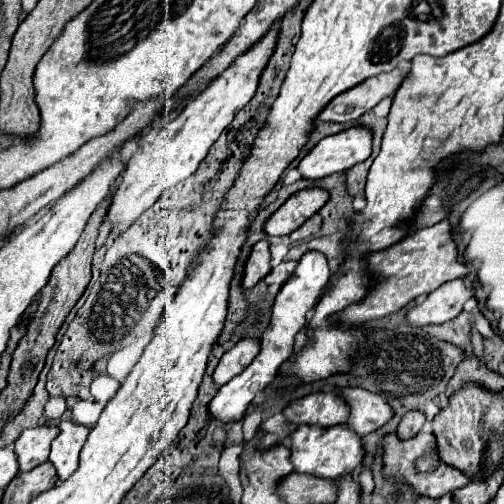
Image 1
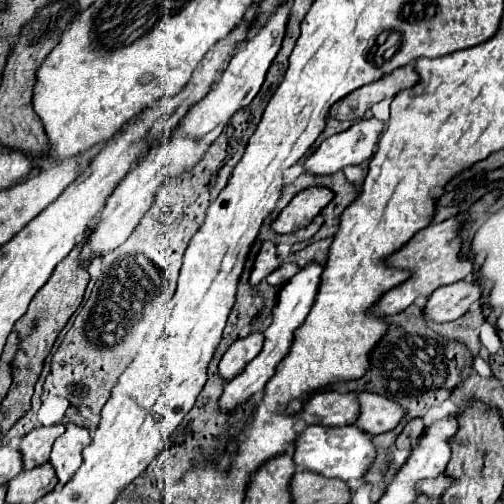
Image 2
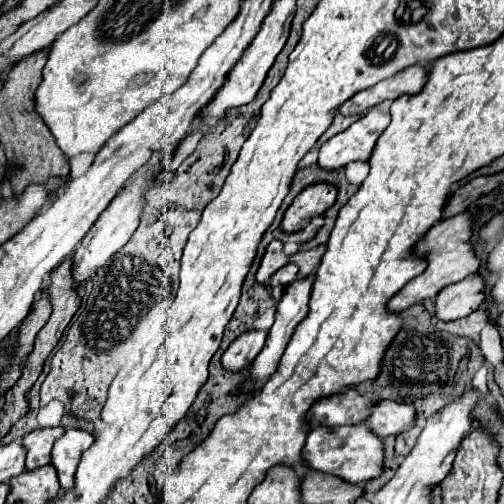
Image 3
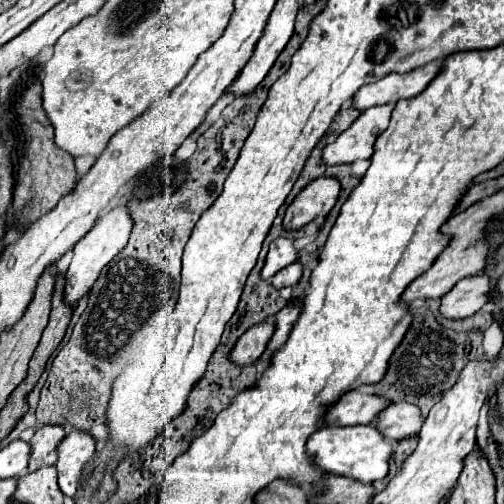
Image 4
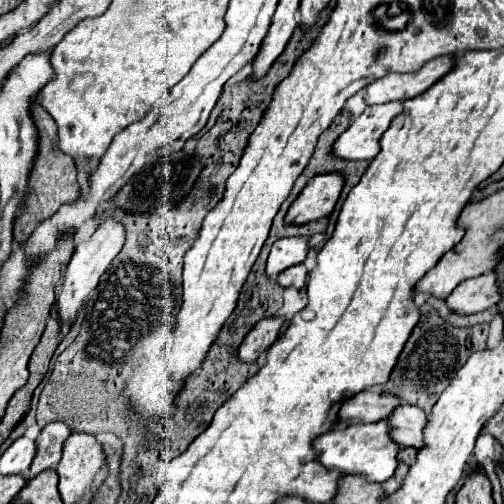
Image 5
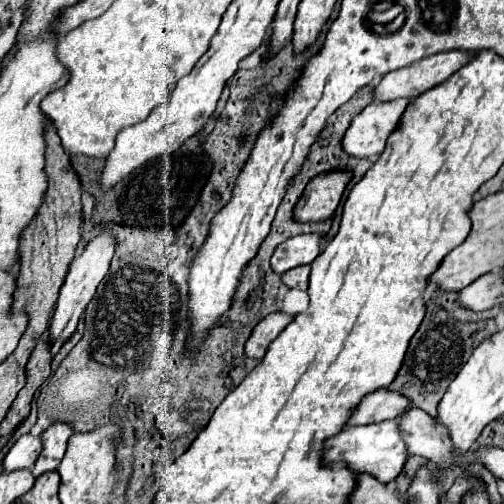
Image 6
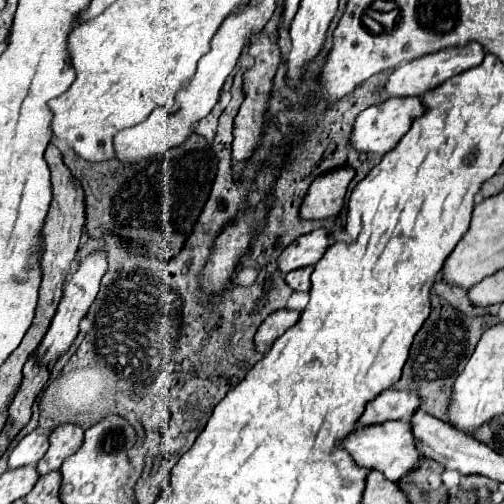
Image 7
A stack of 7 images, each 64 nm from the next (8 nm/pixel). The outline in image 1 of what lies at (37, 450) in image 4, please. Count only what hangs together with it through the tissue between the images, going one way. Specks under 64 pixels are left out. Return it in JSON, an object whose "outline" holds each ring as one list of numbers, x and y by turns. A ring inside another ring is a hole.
{"outline":[[44,424,38,428,28,428,16,440,16,454,20,462,20,472,28,472,38,464,44,464,50,454,50,444,58,436,60,428,56,424]]}

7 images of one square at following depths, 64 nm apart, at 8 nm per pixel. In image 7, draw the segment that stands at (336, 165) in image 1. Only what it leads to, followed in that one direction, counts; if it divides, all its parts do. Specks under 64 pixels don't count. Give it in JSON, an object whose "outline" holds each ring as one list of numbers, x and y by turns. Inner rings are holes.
{"outline":[[388,98,386,102,378,104,378,106,370,106,356,118,354,132,352,132,352,146,360,152,384,156,408,132,408,128,412,126,412,120,422,116,424,112,426,112,426,108,420,102,420,98]]}

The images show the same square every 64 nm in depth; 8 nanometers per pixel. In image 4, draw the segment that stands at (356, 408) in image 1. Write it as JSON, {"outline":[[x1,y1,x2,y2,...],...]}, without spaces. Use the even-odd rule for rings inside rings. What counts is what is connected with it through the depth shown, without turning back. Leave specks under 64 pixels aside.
{"outline":[[394,402,380,412,376,424,390,442,400,442,418,436,422,426,422,414,420,408,416,408,414,404]]}

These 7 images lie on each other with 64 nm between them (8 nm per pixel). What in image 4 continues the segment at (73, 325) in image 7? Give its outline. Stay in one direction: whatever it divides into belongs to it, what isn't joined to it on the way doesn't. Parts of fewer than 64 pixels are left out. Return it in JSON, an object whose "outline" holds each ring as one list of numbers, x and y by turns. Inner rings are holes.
{"outline":[[116,206,106,216,102,216,94,224,94,228,76,244,76,248,72,250,74,258,70,262,70,268,68,268,66,276,64,276,64,280,66,280,66,284,64,284,64,302,66,304,76,306,78,300,90,292,90,288,96,282,96,278,100,276,102,268,126,246,130,230,132,230,132,220,130,220,128,210,124,206]]}

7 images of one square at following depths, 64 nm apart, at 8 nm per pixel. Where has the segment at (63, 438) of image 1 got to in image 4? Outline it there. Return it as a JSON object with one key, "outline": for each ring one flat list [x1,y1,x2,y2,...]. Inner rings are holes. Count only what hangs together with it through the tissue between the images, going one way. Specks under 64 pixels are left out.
{"outline":[[74,430,58,446,58,486,64,496,74,498,80,488,82,474,90,468,90,460,96,454,96,440,88,432]]}

